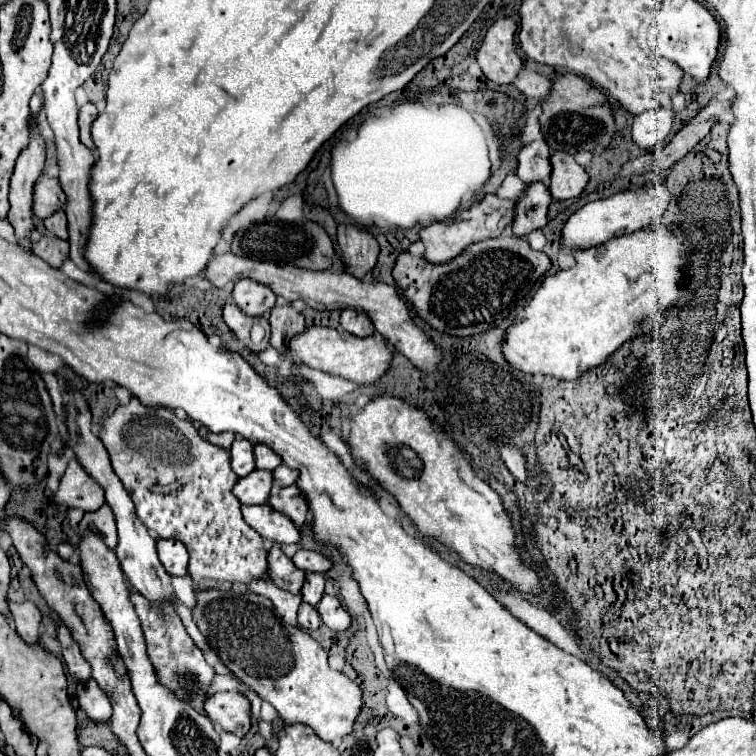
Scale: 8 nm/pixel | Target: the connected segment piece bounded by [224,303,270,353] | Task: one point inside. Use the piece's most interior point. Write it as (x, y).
(254, 332)

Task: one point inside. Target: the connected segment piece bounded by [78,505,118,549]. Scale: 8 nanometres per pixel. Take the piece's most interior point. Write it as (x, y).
(102, 521)

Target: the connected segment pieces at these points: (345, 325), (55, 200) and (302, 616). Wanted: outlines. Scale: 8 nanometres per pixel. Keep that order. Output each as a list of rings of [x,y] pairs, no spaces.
[[[356,309],[342,311],[340,325],[342,325],[342,329],[346,329],[348,333],[358,335],[358,337],[368,337],[374,333],[374,325],[372,325],[370,317],[366,313],[358,313]]]
[[[40,177],[34,189],[34,213],[40,219],[46,219],[62,209],[62,203],[66,203],[66,195],[62,195],[62,187],[58,179]]]
[[[302,603],[300,609],[298,609],[298,623],[300,623],[302,629],[318,629],[322,619],[320,619],[316,607],[312,607],[308,603]]]

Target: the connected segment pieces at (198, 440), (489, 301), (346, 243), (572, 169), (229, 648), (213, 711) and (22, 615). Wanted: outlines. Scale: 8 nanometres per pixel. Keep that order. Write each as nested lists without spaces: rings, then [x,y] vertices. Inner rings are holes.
[[[136,397],[124,407],[116,407],[112,415],[108,415],[100,427],[98,437],[110,453],[112,469],[122,481],[124,489],[132,497],[136,505],[136,513],[140,521],[156,533],[160,539],[176,539],[182,541],[190,555],[188,575],[192,577],[192,589],[200,591],[202,579],[228,581],[250,585],[258,579],[268,579],[268,549],[262,543],[262,537],[244,523],[240,503],[232,493],[238,475],[230,467],[230,455],[218,445],[202,439],[188,419],[178,419],[172,409],[162,407],[146,407]]]
[[[514,235],[472,243],[450,263],[440,265],[404,251],[404,257],[396,259],[394,279],[402,287],[406,299],[412,301],[418,317],[434,329],[456,337],[482,333],[492,327],[488,323],[502,321],[510,313],[508,309],[518,307],[536,281],[552,267],[544,253],[534,251],[528,241]],[[448,277],[452,277],[452,289],[448,289]]]
[[[356,223],[338,225],[338,245],[342,249],[342,259],[346,271],[362,279],[378,259],[378,241],[372,233],[358,227]]]
[[[556,151],[550,157],[552,163],[552,177],[550,177],[550,193],[552,199],[574,199],[580,197],[586,183],[588,173],[580,167],[574,157],[566,151]]]
[[[200,591],[196,593],[198,603],[194,609],[194,621],[200,631],[208,637],[208,643],[224,661],[224,665],[250,689],[254,689],[264,701],[268,701],[280,717],[288,723],[302,723],[316,731],[316,735],[324,741],[334,743],[354,731],[354,721],[360,715],[364,705],[362,689],[350,681],[344,673],[332,669],[328,665],[328,653],[302,629],[292,627],[280,621],[268,607],[244,601],[244,599],[224,599],[218,597],[216,591]]]
[[[236,691],[212,693],[204,701],[204,713],[224,731],[244,737],[250,729],[250,701]]]
[[[10,601],[10,611],[16,623],[16,633],[22,637],[22,641],[26,643],[38,643],[40,641],[40,623],[42,623],[42,613],[40,609],[30,603],[14,603]]]

